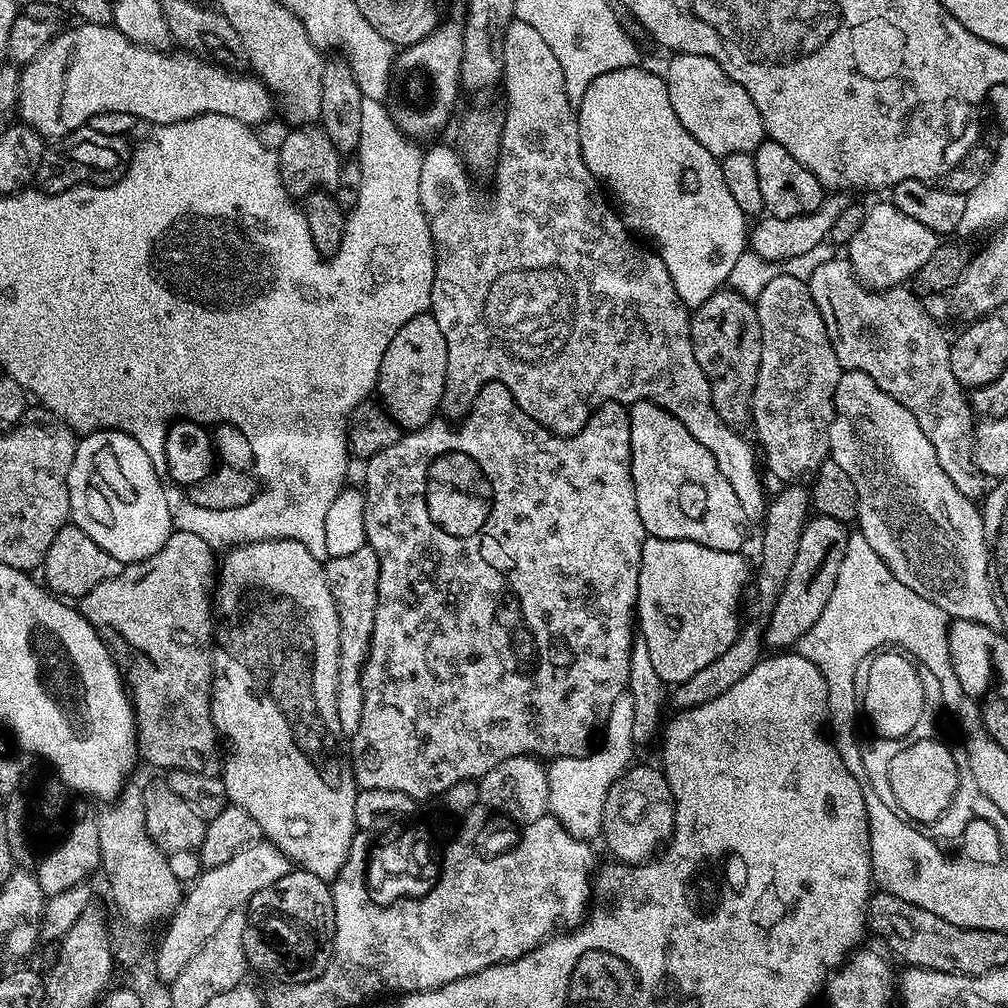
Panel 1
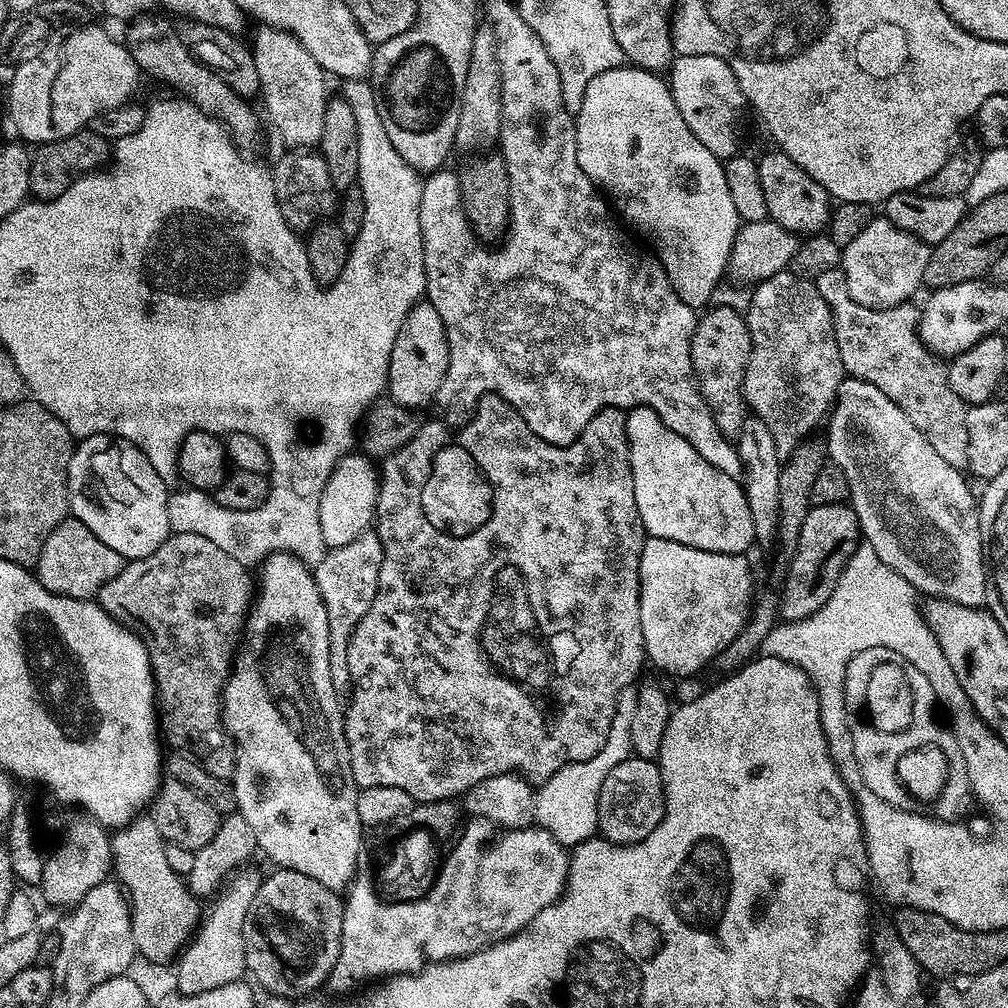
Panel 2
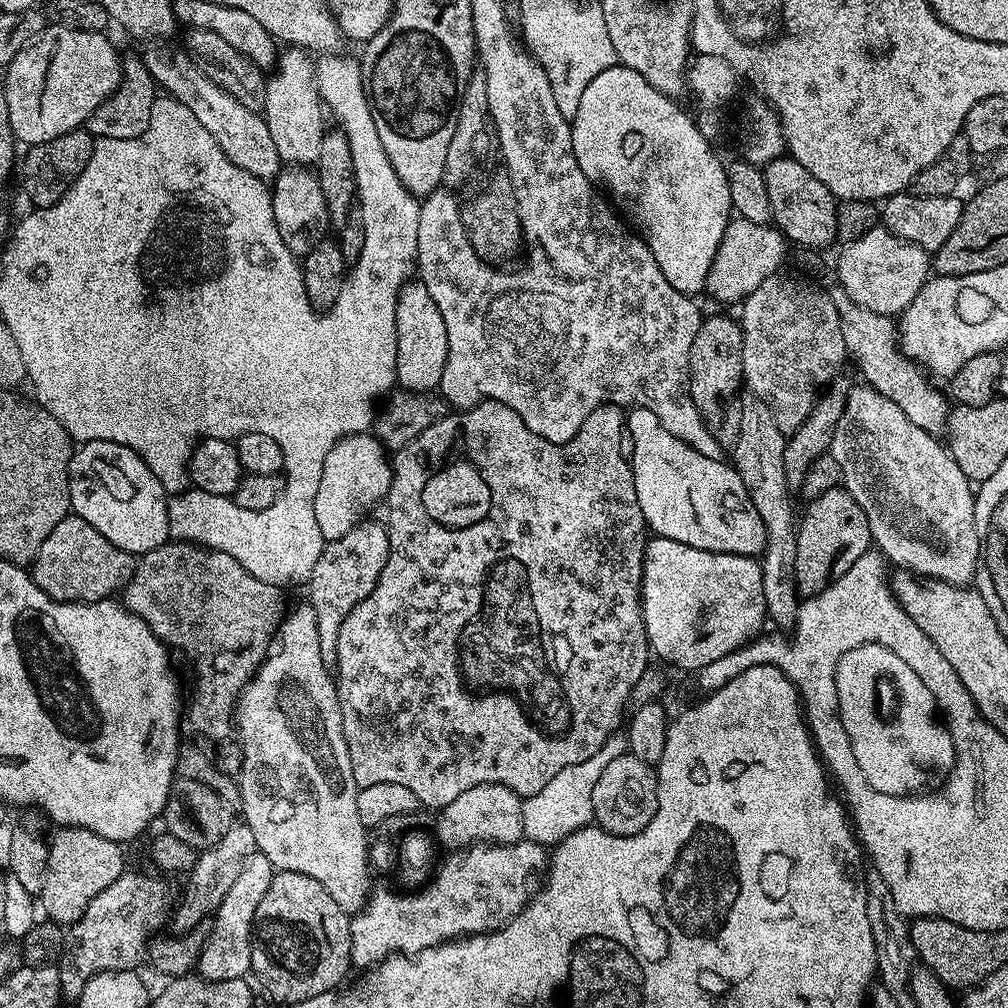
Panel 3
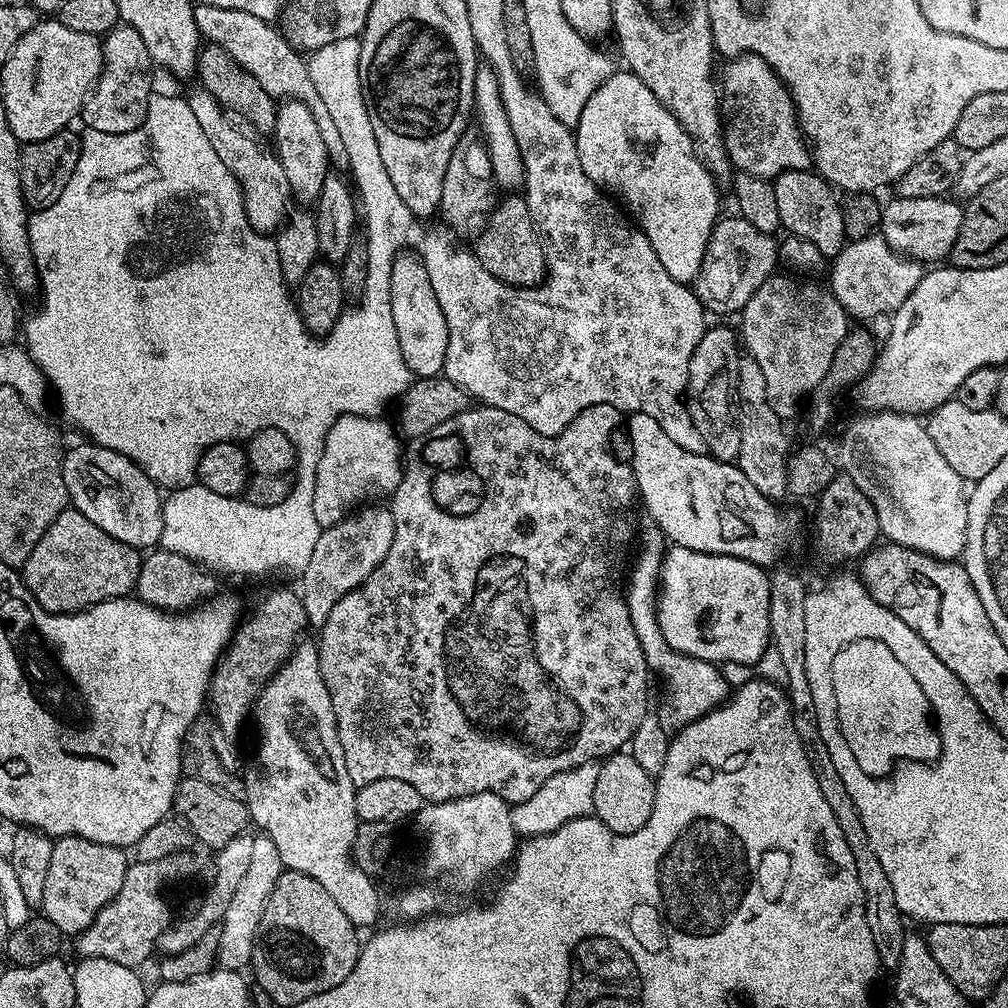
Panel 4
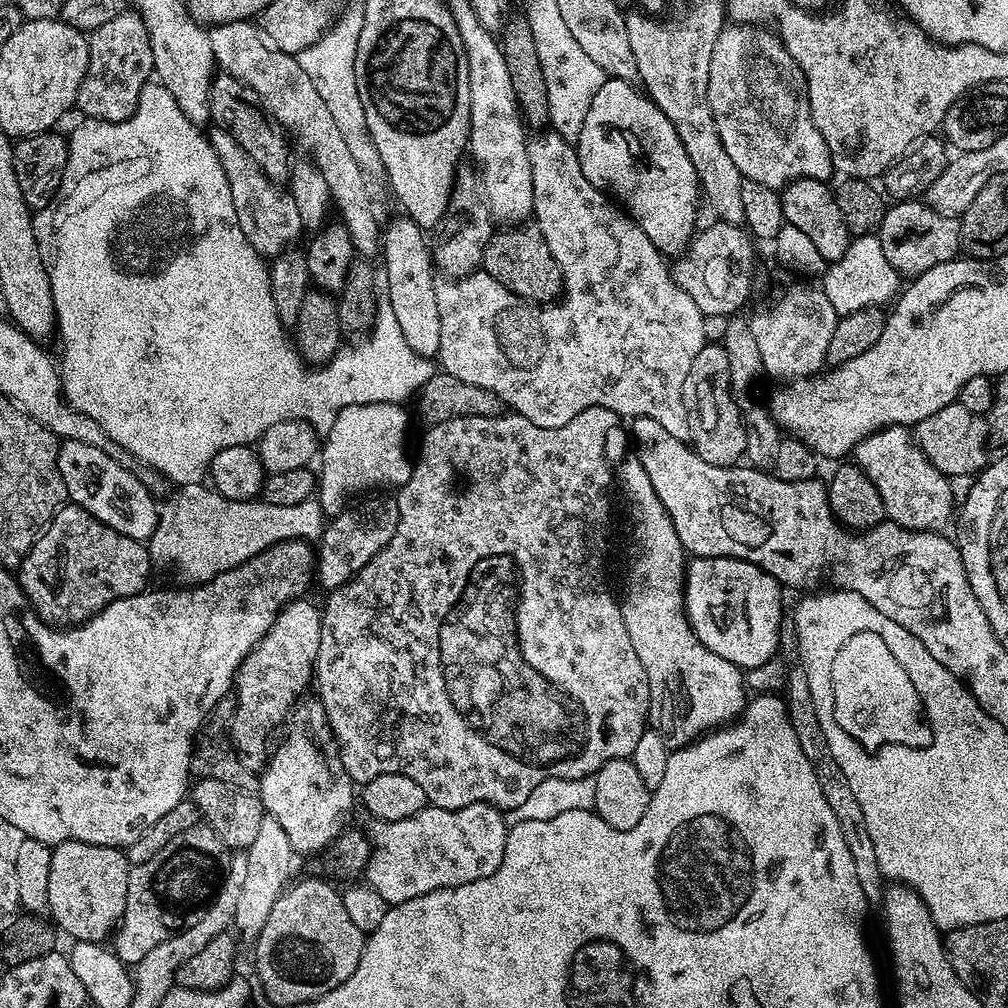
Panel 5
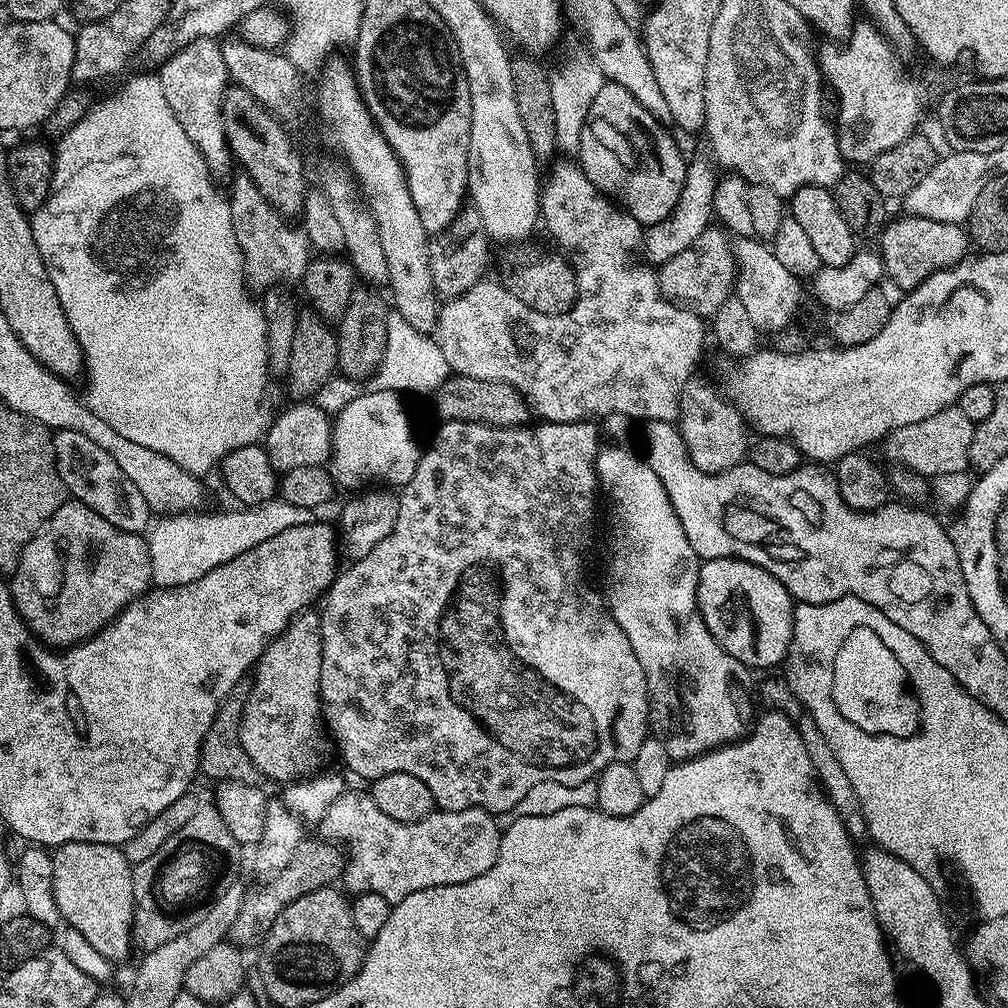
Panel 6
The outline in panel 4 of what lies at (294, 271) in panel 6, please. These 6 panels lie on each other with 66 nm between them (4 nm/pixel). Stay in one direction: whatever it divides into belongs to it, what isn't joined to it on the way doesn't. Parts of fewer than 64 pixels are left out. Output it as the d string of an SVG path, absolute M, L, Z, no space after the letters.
M196 90L193 96L187 97L187 101L190 110L194 110L194 118L198 118L198 126L202 126L206 138L210 138L210 146L214 146L218 158L222 158L222 166L226 166L240 183L250 226L261 234L275 233L286 219L288 200L292 196L290 182L286 182L286 170L282 170L282 162L276 157L275 151L269 145L267 148L260 141L263 139L251 128L225 112L224 107L210 93Z

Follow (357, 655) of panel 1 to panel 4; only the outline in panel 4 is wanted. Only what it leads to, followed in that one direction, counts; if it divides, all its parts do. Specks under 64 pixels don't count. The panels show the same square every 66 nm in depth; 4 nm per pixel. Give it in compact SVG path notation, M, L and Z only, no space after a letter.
M368 504L348 516L342 523L336 523L321 531L318 542L303 572L299 573L298 591L302 606L306 606L308 623L320 630L330 618L330 612L350 590L362 586L370 574L390 554L390 542L394 542L394 518L389 507Z

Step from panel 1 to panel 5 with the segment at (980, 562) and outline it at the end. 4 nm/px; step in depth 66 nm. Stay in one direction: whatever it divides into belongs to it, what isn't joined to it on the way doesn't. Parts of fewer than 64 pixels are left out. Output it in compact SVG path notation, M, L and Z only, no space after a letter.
M907 427L883 428L870 434L854 450L854 463L878 486L885 517L913 532L940 532L954 516L949 477L943 476L922 454Z

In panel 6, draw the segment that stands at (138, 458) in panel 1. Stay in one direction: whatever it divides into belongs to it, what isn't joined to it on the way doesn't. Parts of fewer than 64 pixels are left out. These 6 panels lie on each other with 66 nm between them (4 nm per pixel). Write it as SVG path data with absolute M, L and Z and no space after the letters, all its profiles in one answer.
M74 430L57 431L52 437L52 445L56 455L56 471L71 499L81 500L86 506L90 506L90 510L102 514L106 522L118 526L118 530L140 534L149 527L150 509L146 506L146 498L142 498L138 486L134 486L134 482L130 482L130 478L122 474L122 470L114 463L114 458L110 458L110 454L102 450L102 446L94 446L94 442L86 438L86 434L78 434Z

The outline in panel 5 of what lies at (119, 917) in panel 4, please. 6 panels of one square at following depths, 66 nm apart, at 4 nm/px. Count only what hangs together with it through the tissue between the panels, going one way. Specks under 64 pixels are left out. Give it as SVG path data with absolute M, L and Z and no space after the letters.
M197 822L190 830L170 838L170 842L166 842L166 846L162 846L162 850L158 850L158 854L154 854L154 858L150 858L150 862L142 862L129 867L124 916L121 917L110 940L117 958L124 965L135 966L138 962L142 962L142 958L146 958L146 954L150 954L150 950L154 950L154 946L158 946L158 942L162 942L170 935L167 922L165 919L161 919L159 908L156 907L156 902L153 899L153 892L149 889L151 888L152 873L156 871L156 867L159 867L160 860L163 860L172 850L176 850L184 842L190 846L196 846L200 850L210 850L210 852L214 850L215 853L230 852L229 848L222 842L222 838L218 838L214 834L214 830L209 824Z

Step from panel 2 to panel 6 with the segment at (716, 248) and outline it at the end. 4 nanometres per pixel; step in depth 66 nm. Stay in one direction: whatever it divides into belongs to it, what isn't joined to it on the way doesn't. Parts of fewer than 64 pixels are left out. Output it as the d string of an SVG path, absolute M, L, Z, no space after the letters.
M607 82L602 90L598 90L594 106L590 106L590 114L586 114L586 126L582 126L578 153L580 169L586 174L586 178L590 178L590 182L594 182L599 192L603 192L609 200L629 212L642 226L657 224L666 219L674 210L686 182L686 159L680 153L675 138L664 128L667 127L652 117L638 102L638 98L630 94L630 90L622 90L622 86Z

